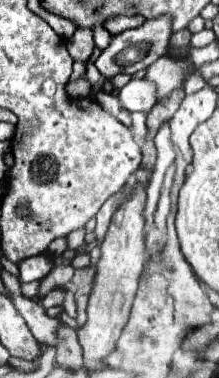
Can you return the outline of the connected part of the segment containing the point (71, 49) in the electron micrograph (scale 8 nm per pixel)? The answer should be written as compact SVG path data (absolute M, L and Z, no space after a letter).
M76 29L76 33L68 39L68 53L72 55L74 61L86 63L92 55L94 43L92 43L92 33L90 29Z

